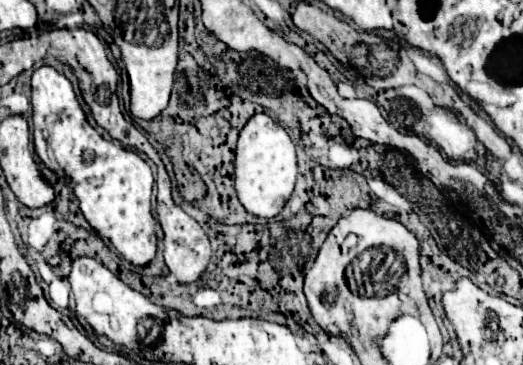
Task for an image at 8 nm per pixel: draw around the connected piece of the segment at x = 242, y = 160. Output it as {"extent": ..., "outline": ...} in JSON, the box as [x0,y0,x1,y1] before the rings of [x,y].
{"extent":[234,114,296,218],"outline":[[[254,114],[240,130],[234,152],[234,182],[242,206],[260,218],[278,216],[296,182],[296,148],[288,132],[268,114]]]}

